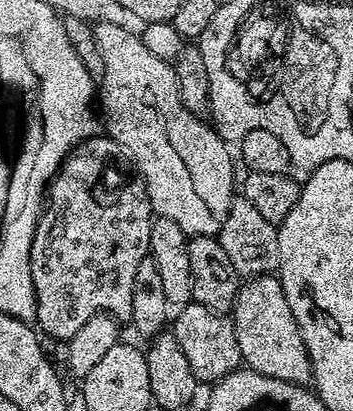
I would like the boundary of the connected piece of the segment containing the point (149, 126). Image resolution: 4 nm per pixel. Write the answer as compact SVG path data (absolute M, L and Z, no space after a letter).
M113 22L94 25L97 50L101 50L101 58L105 61L105 74L97 84L97 100L99 104L103 103L101 120L106 135L116 140L134 161L133 167L143 177L143 187L147 189L151 211L155 216L177 222L189 238L218 237L231 209L231 202L237 196L237 176L235 180L235 168L231 165L232 149L231 152L227 149L230 148L228 141L206 119L189 114L189 110L181 106L174 67L168 61L155 57L145 46L142 35L135 33L134 36L129 29Z

